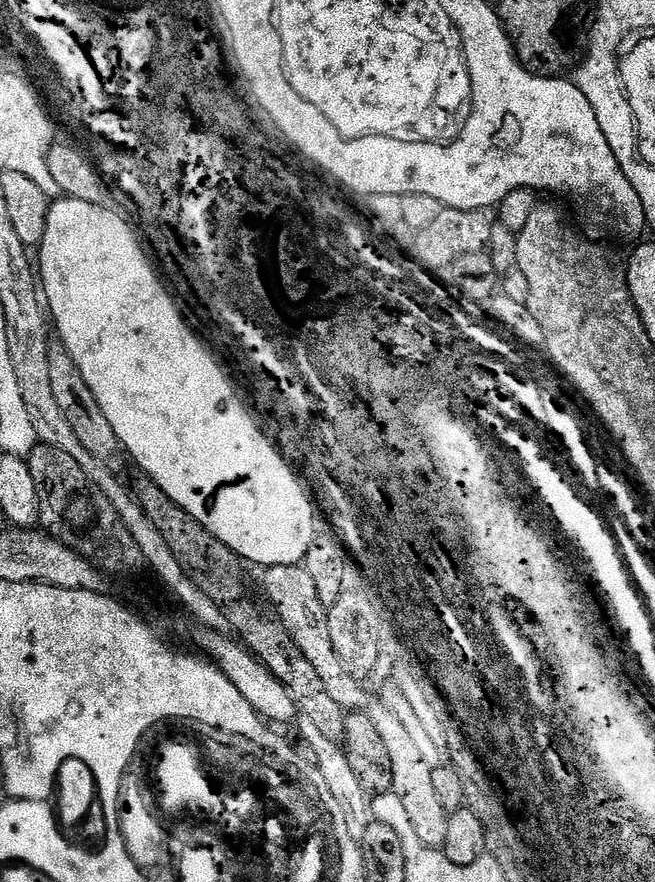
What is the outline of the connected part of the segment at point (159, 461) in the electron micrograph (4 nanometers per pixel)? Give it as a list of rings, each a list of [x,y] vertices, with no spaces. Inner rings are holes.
[[[57,198],[51,201],[45,236],[38,245],[38,252],[40,252],[38,280],[42,285],[42,296],[46,301],[46,308],[50,313],[55,335],[56,332],[60,335],[57,336],[59,343],[64,344],[70,358],[74,360],[78,370],[81,371],[82,378],[93,392],[98,406],[109,419],[110,426],[114,428],[114,434],[119,440],[119,447],[124,452],[128,451],[136,459],[137,466],[144,471],[143,475],[155,482],[167,499],[173,500],[179,508],[186,510],[186,514],[193,516],[211,536],[218,538],[243,561],[250,560],[254,564],[264,565],[264,568],[299,565],[302,560],[300,540],[309,542],[323,535],[333,535],[333,525],[331,523],[329,523],[330,525],[319,524],[316,521],[316,508],[312,505],[312,500],[308,497],[303,482],[292,473],[291,466],[280,457],[279,450],[264,437],[263,430],[256,425],[255,418],[257,417],[250,411],[246,400],[232,395],[230,378],[225,365],[221,361],[219,364],[208,353],[207,346],[192,333],[192,328],[184,321],[179,306],[172,301],[171,294],[164,289],[163,282],[156,277],[157,269],[149,260],[149,253],[138,232],[137,236],[135,230],[128,225],[127,218],[122,213],[115,212],[108,204],[95,204],[71,198]]]

